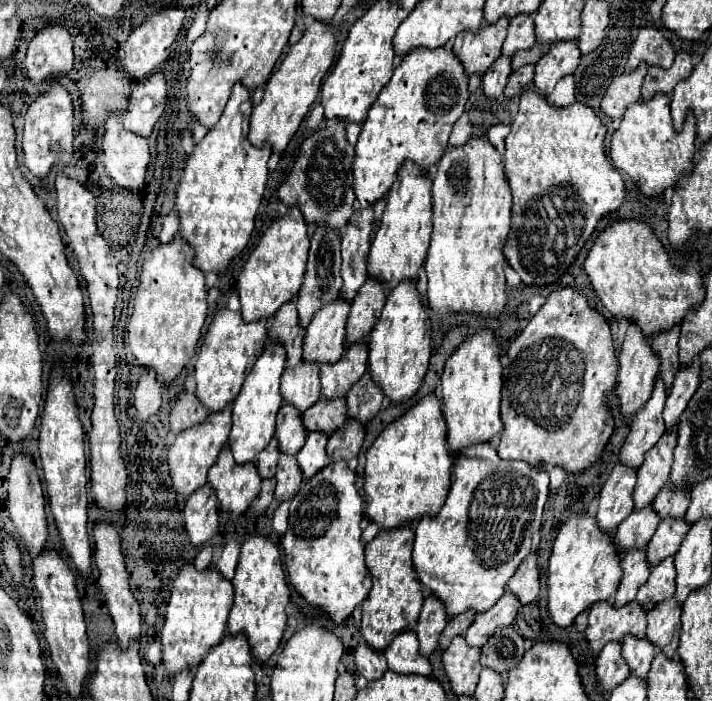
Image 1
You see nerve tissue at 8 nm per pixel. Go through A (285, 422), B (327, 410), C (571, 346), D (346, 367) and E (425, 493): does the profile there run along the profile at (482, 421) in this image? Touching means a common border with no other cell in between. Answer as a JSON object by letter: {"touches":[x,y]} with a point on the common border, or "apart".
{"A":"apart","B":"apart","C":{"touches":[500,403]},"D":"apart","E":{"touches":[445,424]}}

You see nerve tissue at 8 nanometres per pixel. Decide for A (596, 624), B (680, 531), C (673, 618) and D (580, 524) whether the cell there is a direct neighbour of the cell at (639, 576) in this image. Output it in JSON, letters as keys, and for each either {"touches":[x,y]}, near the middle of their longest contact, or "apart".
{"A":{"touches":[622,606]},"B":{"touches":[646,560]},"C":"apart","D":{"touches":[620,578]}}

